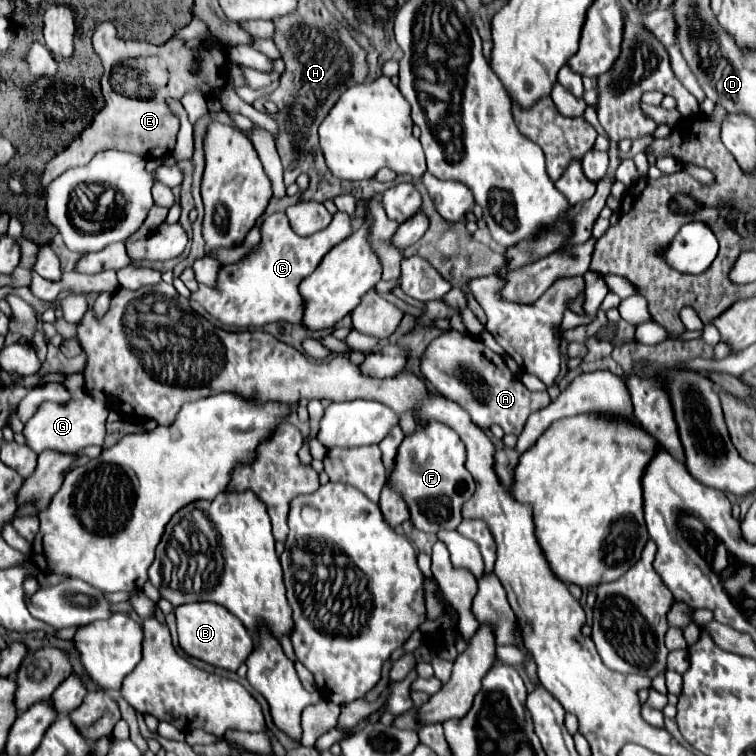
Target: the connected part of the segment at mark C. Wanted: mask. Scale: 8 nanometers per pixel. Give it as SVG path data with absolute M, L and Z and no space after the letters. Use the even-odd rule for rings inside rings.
M276 212L268 216L262 224L262 242L260 250L250 254L238 264L222 266L218 276L218 288L200 286L190 298L196 300L212 318L220 320L226 326L264 326L270 322L292 322L300 324L304 314L304 300L298 290L300 282L310 276L324 254L332 250L338 242L352 234L350 216L344 212L336 212L334 220L328 228L312 234L312 236L298 236L288 224L284 212Z

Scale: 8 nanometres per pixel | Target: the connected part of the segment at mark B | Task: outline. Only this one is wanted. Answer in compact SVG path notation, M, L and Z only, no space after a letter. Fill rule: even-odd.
M194 602L184 604L174 610L176 622L178 622L178 636L180 646L188 656L200 658L212 666L224 668L224 670L238 670L240 664L250 656L254 650L254 640L250 640L250 632L242 626L242 622L230 614L226 608L214 604L214 602Z

